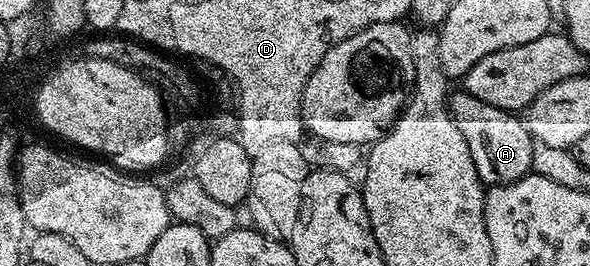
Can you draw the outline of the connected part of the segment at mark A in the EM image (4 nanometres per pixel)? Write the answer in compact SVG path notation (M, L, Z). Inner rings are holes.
M458 91L459 93L452 92L447 98L447 109L451 112L451 118L453 123L457 123L457 131L461 131L462 137L465 138L465 144L469 146L469 155L473 155L473 167L477 167L477 175L483 180L484 186L490 187L493 185L508 185L526 177L531 172L531 164L533 163L533 147L536 140L531 136L531 133L527 129L524 118L516 115L512 110L502 109L501 107L493 107L493 103L485 103L482 99L477 99L477 95L469 95L466 91Z

